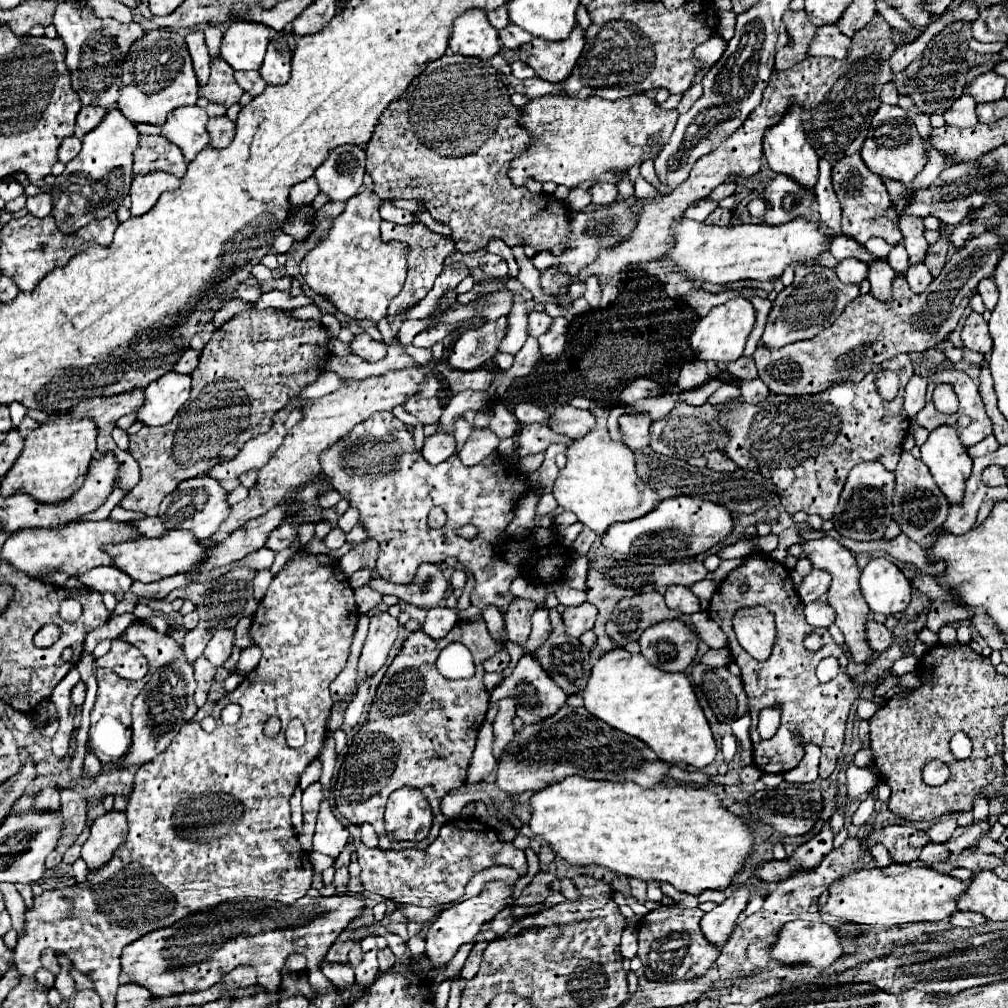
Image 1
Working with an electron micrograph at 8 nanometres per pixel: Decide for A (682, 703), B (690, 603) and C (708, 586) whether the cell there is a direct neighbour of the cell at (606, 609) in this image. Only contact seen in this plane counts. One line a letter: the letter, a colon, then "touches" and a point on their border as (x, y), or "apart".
A: touches (603, 654)
B: touches (678, 584)
C: touches (697, 581)

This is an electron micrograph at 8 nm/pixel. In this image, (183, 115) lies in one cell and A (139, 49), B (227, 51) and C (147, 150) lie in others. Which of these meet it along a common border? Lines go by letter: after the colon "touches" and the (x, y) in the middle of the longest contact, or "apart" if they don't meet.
A: touches (175, 108)
B: apart
C: touches (176, 146)

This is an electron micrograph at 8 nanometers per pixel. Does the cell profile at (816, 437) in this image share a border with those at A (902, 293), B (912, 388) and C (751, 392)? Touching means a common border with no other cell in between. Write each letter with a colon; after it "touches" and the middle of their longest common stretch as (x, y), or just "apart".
A: touches (839, 382)
B: touches (903, 400)
C: touches (754, 403)

